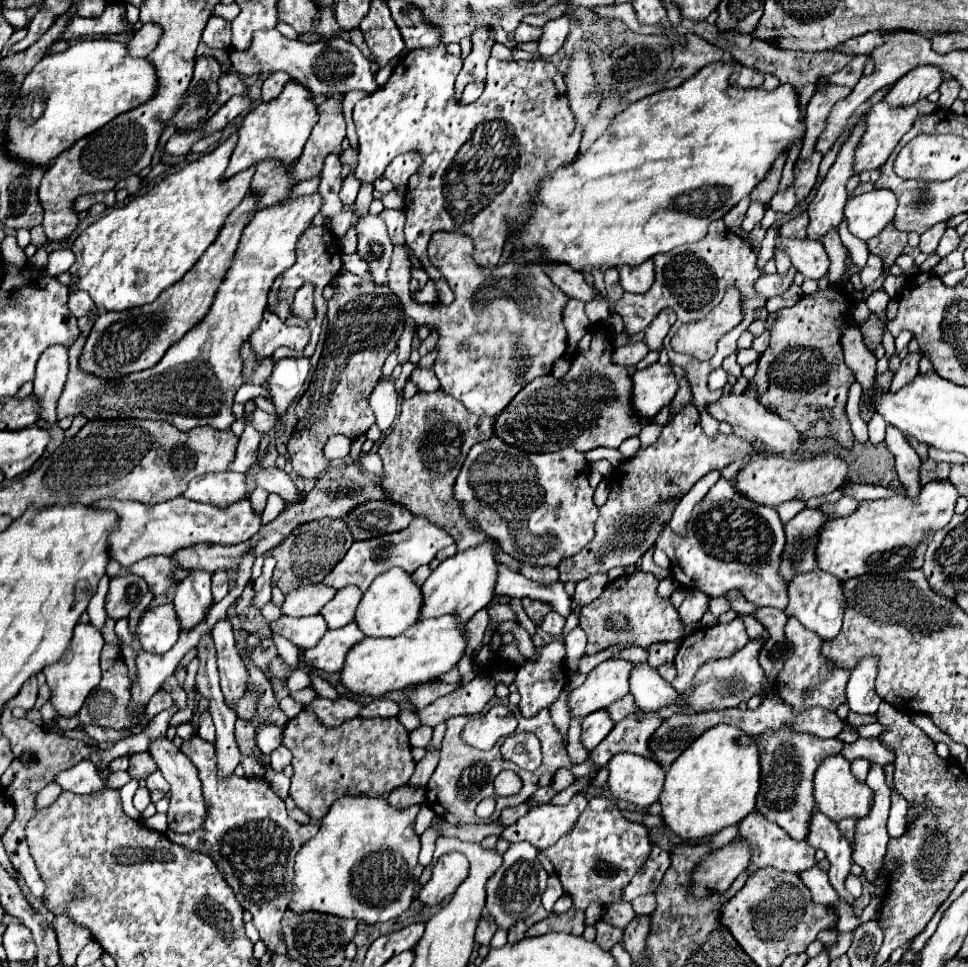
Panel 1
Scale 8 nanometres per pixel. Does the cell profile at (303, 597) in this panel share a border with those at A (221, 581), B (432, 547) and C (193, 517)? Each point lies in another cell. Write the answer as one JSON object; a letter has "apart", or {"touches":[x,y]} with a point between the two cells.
{"A":"apart","B":{"touches":[329,586]},"C":"apart"}

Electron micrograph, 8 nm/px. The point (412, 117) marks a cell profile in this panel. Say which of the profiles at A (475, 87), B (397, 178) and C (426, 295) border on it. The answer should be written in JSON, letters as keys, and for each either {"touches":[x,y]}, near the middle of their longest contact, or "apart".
{"A":{"touches":[476,99]},"B":{"touches":[403,154]},"C":{"touches":[435,288]}}

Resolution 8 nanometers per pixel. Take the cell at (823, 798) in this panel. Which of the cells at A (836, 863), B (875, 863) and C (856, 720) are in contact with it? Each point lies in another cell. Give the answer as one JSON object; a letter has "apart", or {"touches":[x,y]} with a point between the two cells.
{"A":{"touches":[826,816]},"B":{"touches":[872,801]},"C":"apart"}

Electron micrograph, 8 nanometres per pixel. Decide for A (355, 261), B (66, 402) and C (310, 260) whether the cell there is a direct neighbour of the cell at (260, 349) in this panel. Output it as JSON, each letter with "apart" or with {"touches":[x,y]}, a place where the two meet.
{"A":"apart","B":{"touches":[259,325]},"C":{"touches":[284,321]}}

